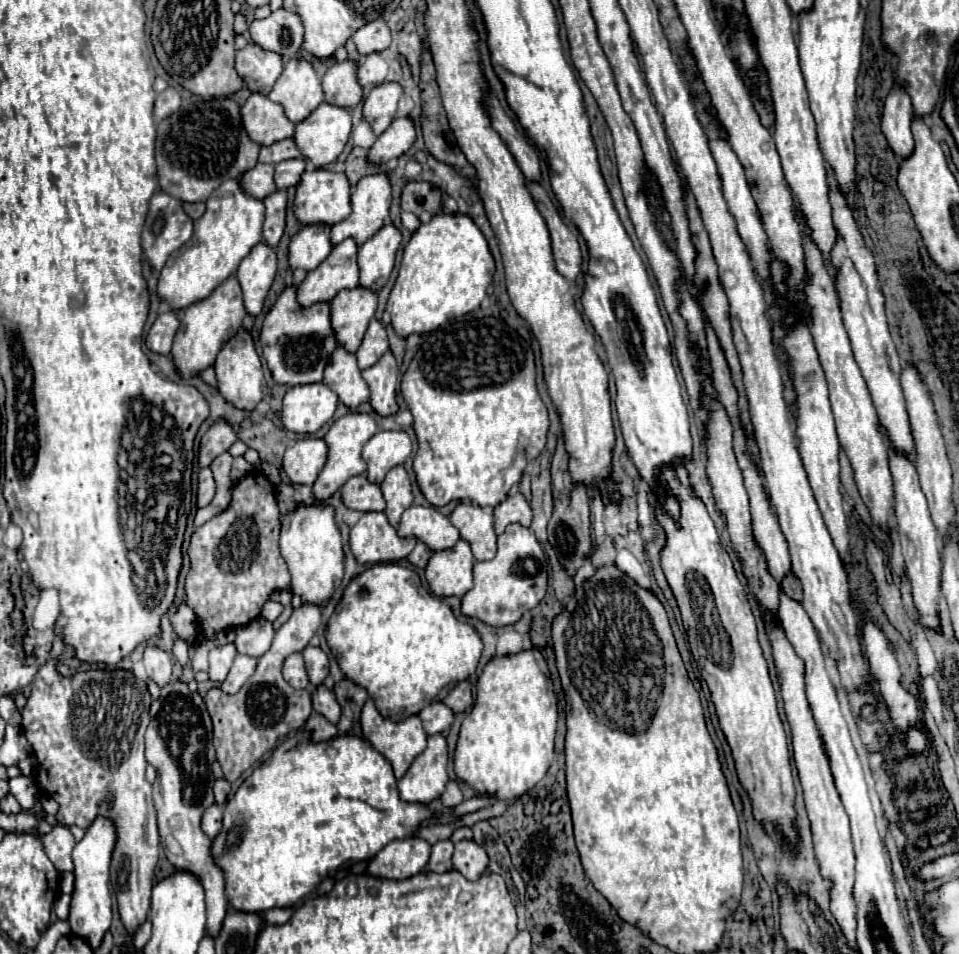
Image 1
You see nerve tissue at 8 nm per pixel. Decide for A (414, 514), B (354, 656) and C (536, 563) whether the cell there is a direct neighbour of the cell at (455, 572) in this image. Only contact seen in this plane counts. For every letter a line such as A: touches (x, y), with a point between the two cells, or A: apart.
A: touches (447, 548)
B: touches (433, 593)
C: touches (472, 580)

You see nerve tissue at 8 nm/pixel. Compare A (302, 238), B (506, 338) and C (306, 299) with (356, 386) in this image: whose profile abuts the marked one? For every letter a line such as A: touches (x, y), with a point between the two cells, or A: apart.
A: apart
B: apart
C: apart

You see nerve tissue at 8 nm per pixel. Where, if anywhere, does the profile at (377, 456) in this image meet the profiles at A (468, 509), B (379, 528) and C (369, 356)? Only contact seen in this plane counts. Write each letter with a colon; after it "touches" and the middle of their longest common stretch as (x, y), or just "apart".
A: apart
B: apart
C: apart

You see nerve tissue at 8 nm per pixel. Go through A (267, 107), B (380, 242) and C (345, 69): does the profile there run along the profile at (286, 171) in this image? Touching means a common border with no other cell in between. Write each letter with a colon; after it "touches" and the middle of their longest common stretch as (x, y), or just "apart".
A: apart
B: apart
C: apart

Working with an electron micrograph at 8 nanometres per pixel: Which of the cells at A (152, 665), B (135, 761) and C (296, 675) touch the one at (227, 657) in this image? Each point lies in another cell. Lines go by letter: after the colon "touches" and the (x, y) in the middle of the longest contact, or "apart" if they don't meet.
A: apart
B: apart
C: apart

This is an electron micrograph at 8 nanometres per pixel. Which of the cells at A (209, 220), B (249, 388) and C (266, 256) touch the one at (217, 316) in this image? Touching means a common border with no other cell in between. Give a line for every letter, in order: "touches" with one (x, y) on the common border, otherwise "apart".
A: touches (209, 295)
B: touches (222, 344)
C: touches (241, 292)

